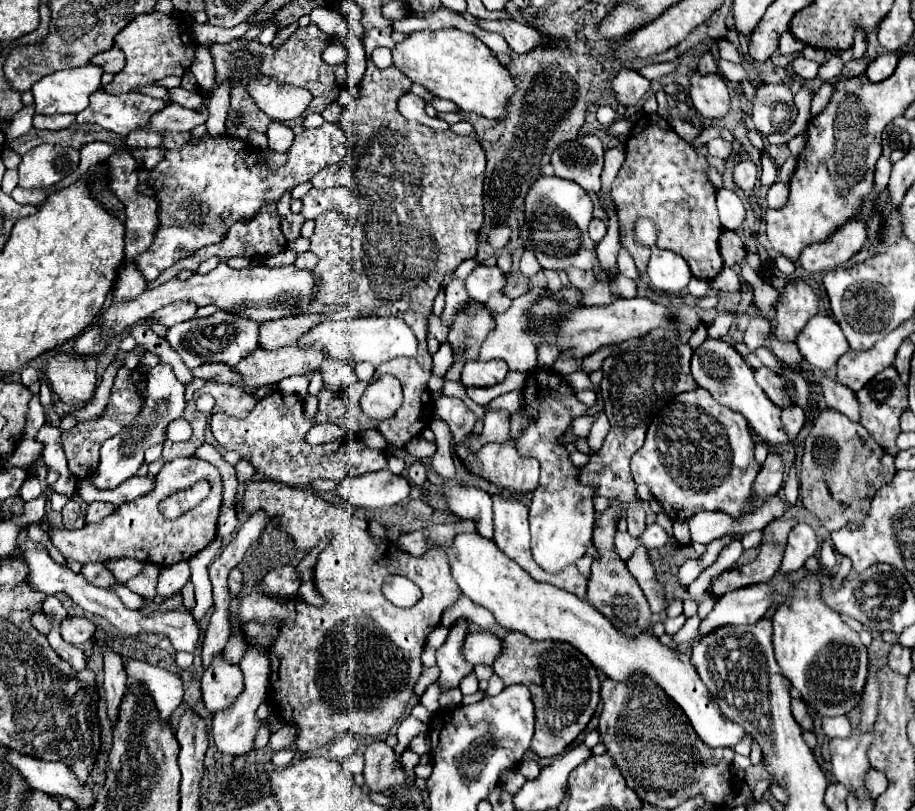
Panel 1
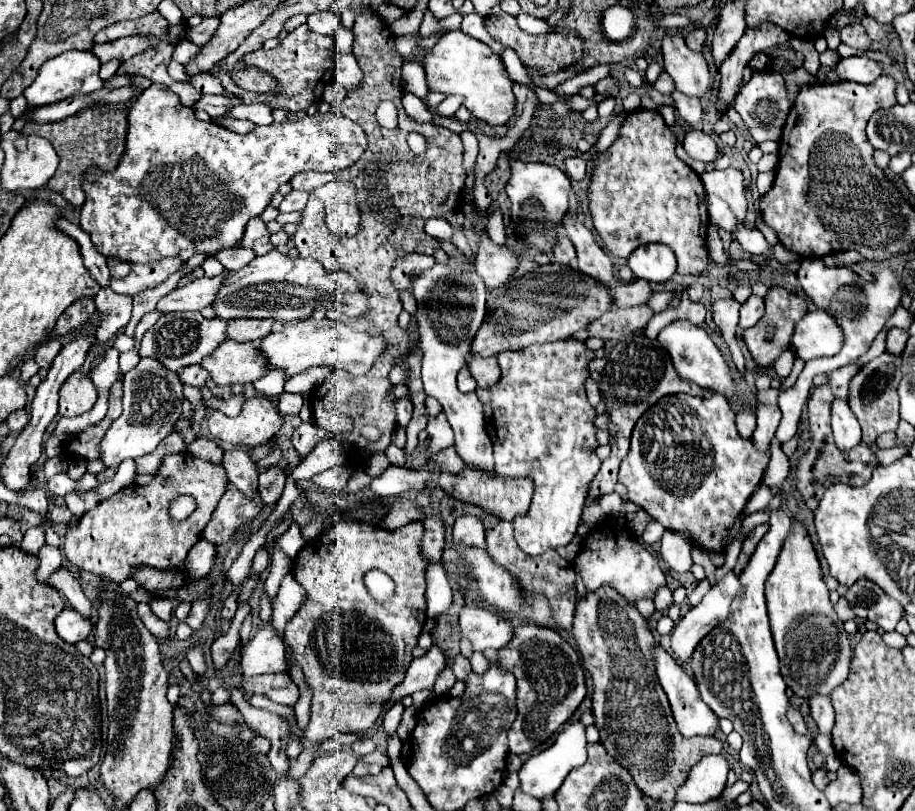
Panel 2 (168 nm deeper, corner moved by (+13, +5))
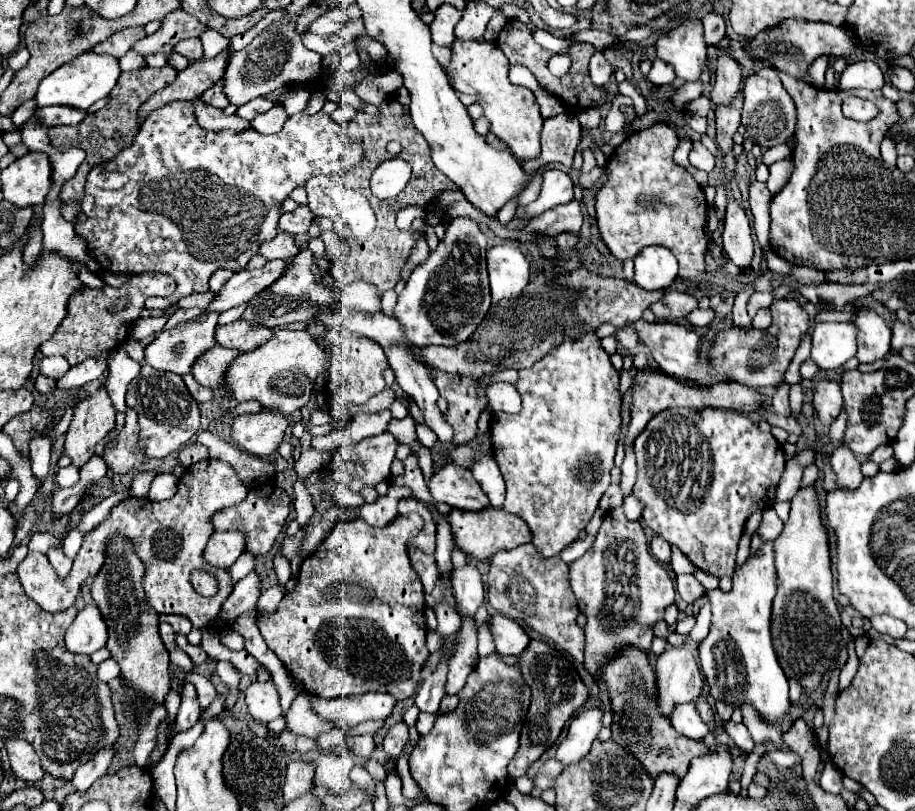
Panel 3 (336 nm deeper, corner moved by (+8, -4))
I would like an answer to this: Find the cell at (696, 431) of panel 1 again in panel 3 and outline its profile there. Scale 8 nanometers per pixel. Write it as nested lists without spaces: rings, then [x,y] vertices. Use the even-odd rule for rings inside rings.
[[[668,408],[660,414],[656,414],[644,428],[644,432],[636,438],[636,458],[638,458],[638,478],[634,484],[632,494],[636,498],[640,498],[644,502],[644,522],[650,526],[650,530],[654,534],[658,534],[660,538],[664,538],[666,542],[670,542],[672,546],[676,546],[684,556],[688,556],[688,560],[692,560],[692,564],[716,578],[722,576],[732,576],[734,568],[736,568],[736,546],[738,540],[744,532],[744,524],[750,518],[750,514],[754,512],[762,512],[764,508],[774,506],[774,496],[776,496],[776,486],[778,480],[784,472],[786,460],[784,460],[784,450],[780,448],[778,440],[770,434],[770,432],[762,432],[748,416],[742,416],[740,412],[734,410],[720,410],[720,408],[704,408],[704,410],[688,410],[688,408]]]

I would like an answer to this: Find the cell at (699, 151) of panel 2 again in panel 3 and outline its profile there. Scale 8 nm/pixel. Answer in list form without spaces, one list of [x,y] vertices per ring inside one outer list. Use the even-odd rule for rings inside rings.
[[[694,142],[692,144],[692,150],[688,154],[688,160],[698,170],[704,170],[704,172],[712,172],[714,170],[714,156],[700,142]]]

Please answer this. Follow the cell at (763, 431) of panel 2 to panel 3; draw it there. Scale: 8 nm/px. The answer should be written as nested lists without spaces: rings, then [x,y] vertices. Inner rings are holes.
[[[782,382],[774,396],[772,396],[772,408],[776,414],[782,414],[782,416],[790,416],[790,404],[788,404],[788,392],[790,392],[790,384]]]

